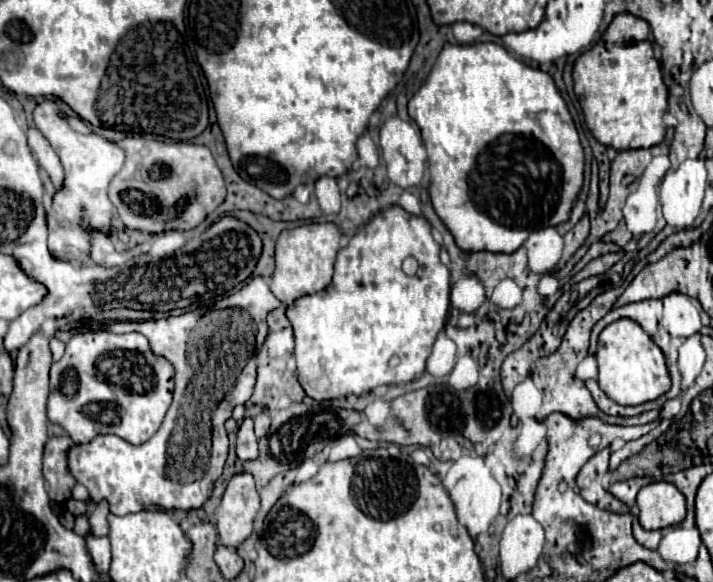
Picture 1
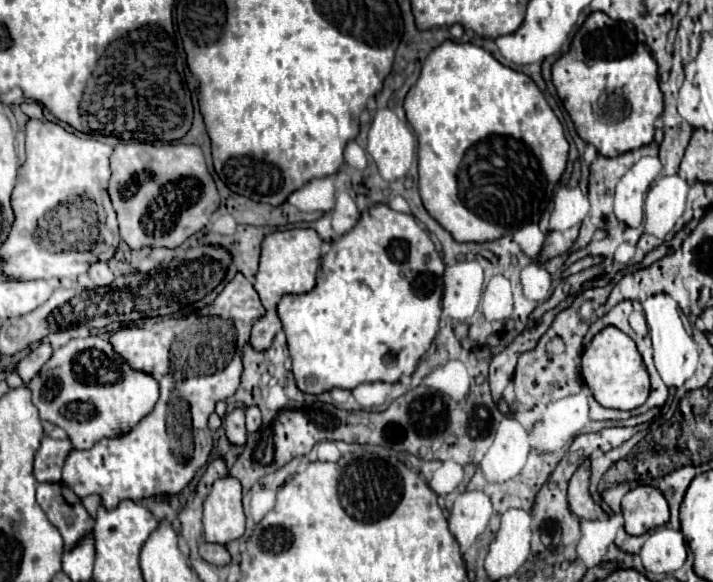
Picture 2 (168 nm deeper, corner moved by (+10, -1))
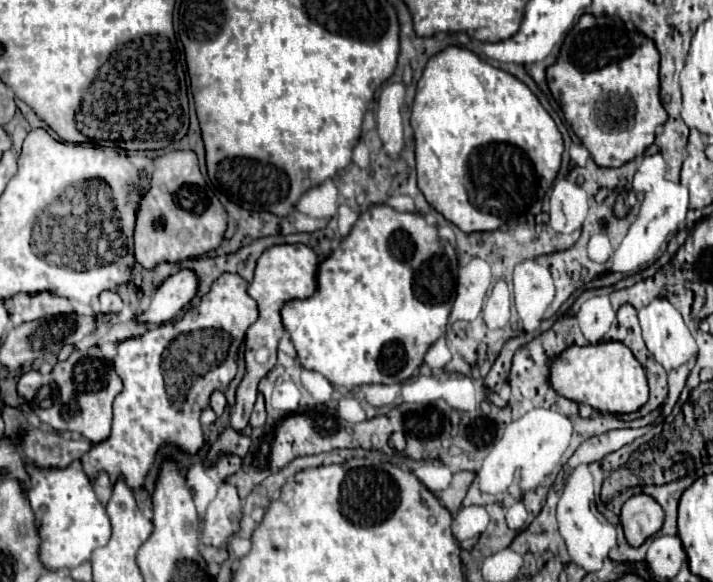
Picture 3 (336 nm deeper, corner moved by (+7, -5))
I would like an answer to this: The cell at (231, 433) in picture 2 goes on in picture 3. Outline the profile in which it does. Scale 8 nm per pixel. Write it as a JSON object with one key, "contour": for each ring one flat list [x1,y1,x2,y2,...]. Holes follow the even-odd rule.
{"contour":[[277,244,267,248,261,258,257,260,257,268,255,268,255,278,249,284,249,296,257,300,259,306,259,318,257,322,247,330,247,338,245,338,245,360,247,360,247,374,243,378,243,382,237,388,237,402,231,410,231,428,237,432,243,432,249,426,249,416,253,412,253,404,257,398,257,384,259,380,275,366,277,362,277,344,283,336,283,324,281,324,281,316,279,310,287,300,293,298,309,298,313,296,315,288,317,288,317,264,319,258,315,254,313,248,305,246,305,244],[265,352,265,358,261,358,259,354]]}

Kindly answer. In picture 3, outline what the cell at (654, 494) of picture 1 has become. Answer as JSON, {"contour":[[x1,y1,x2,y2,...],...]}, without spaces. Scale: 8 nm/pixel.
{"contour":[[647,494,631,496,621,510,621,526,631,546,641,546,663,526,663,508]]}

